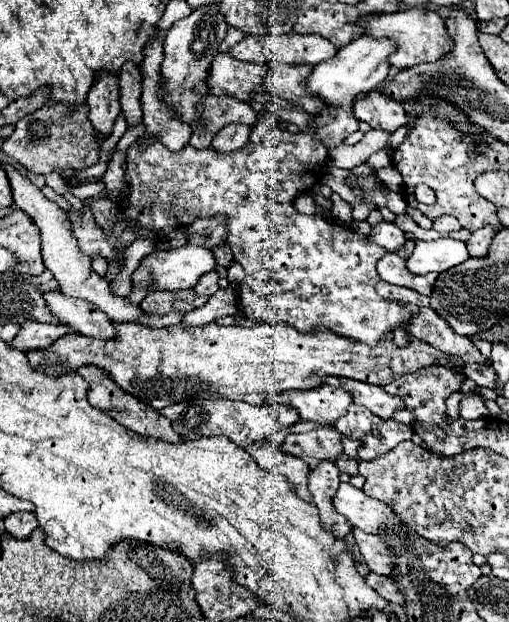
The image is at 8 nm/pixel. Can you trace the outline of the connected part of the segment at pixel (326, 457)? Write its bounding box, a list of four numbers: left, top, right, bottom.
[281,427,343,467]

